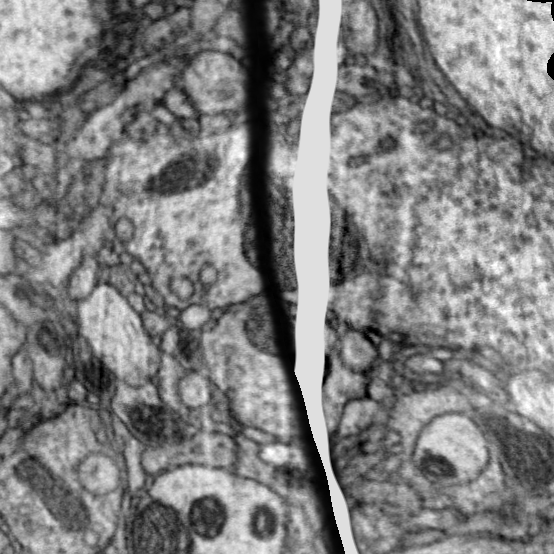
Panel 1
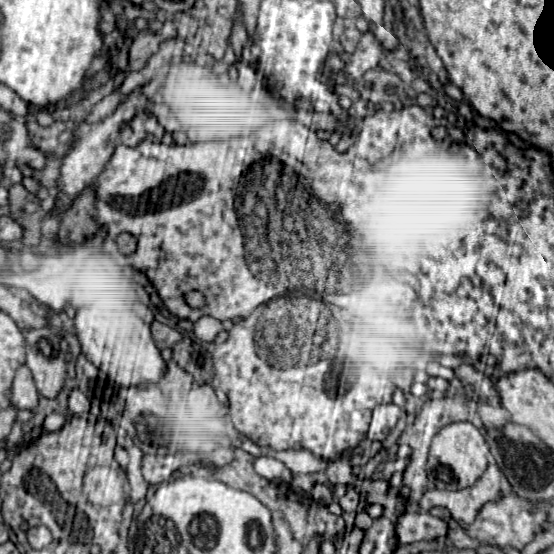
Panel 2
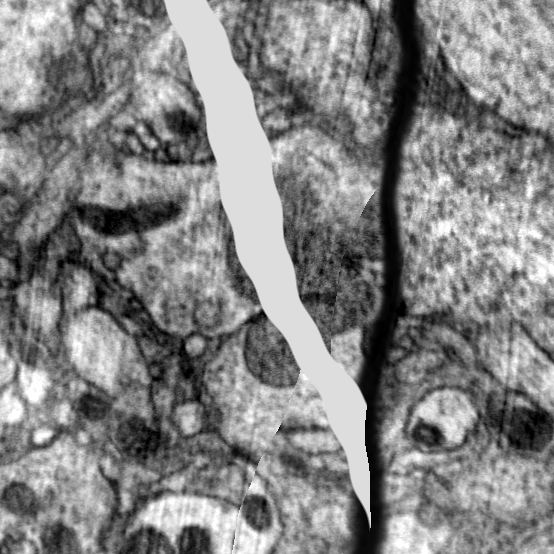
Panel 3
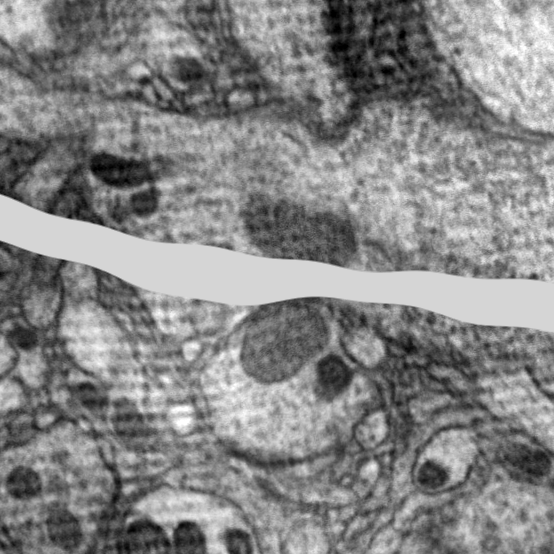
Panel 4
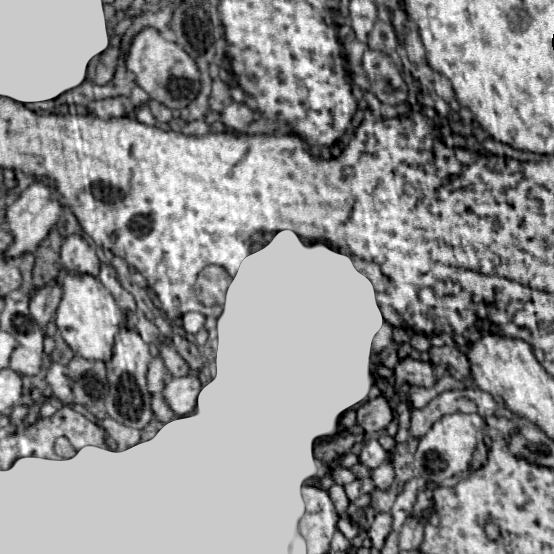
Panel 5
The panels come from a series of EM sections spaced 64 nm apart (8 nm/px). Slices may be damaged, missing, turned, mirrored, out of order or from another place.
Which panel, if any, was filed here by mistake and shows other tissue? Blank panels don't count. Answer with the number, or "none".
none

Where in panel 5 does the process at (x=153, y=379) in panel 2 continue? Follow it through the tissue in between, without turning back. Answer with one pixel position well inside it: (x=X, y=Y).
(x=88, y=318)

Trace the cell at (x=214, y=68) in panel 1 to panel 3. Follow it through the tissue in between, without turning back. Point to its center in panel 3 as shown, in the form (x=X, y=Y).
(x=168, y=106)

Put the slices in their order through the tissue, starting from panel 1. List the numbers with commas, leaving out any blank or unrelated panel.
1, 2, 3, 4, 5

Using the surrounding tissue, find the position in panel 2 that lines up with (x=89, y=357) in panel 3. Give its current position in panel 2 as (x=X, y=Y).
(x=97, y=344)

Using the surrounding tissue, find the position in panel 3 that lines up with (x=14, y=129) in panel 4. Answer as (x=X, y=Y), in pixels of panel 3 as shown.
(x=0, y=181)

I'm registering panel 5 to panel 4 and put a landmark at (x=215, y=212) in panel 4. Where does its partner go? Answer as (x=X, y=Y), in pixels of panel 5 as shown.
(x=212, y=233)

